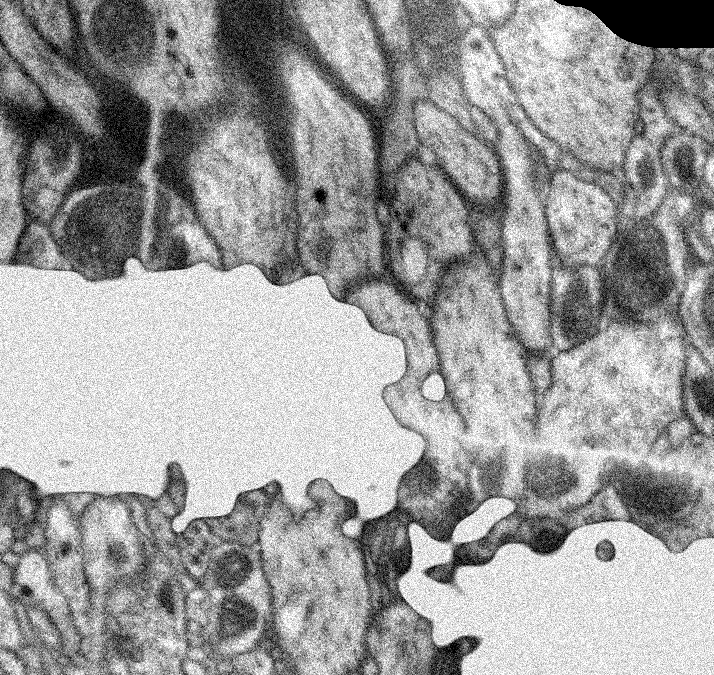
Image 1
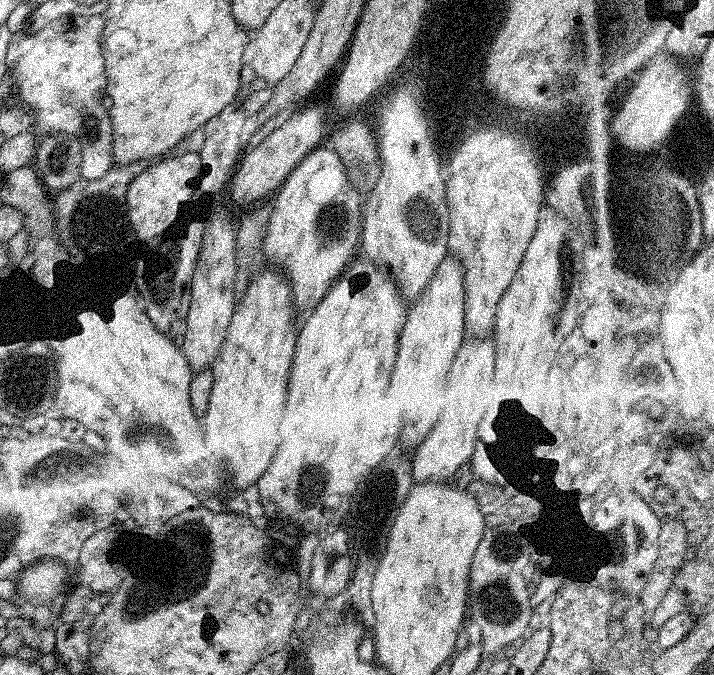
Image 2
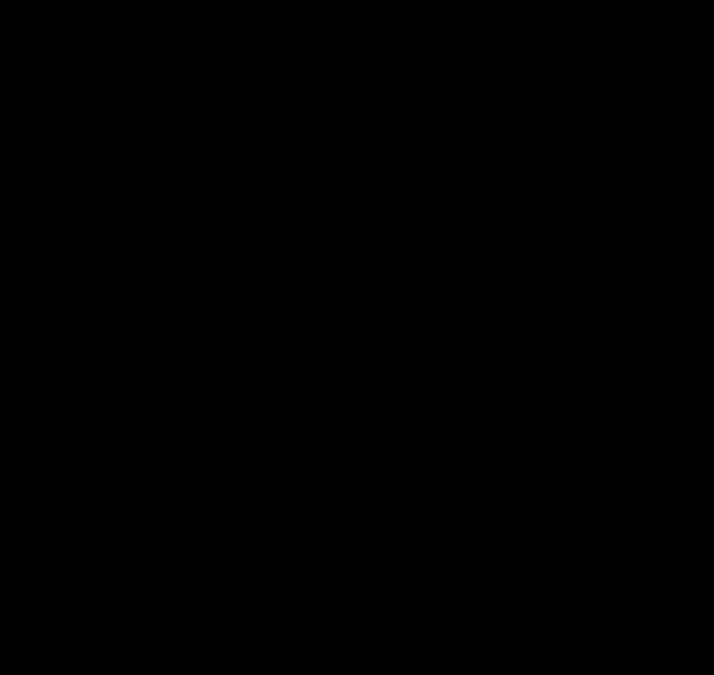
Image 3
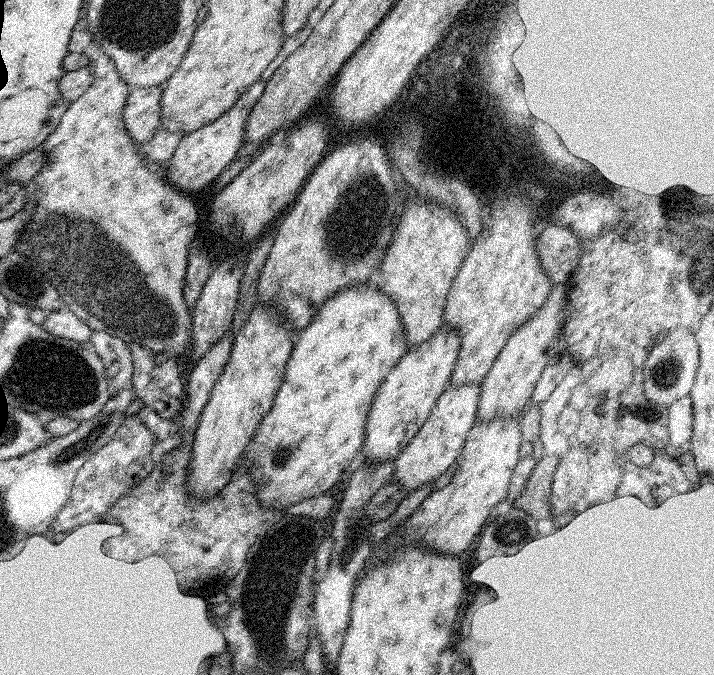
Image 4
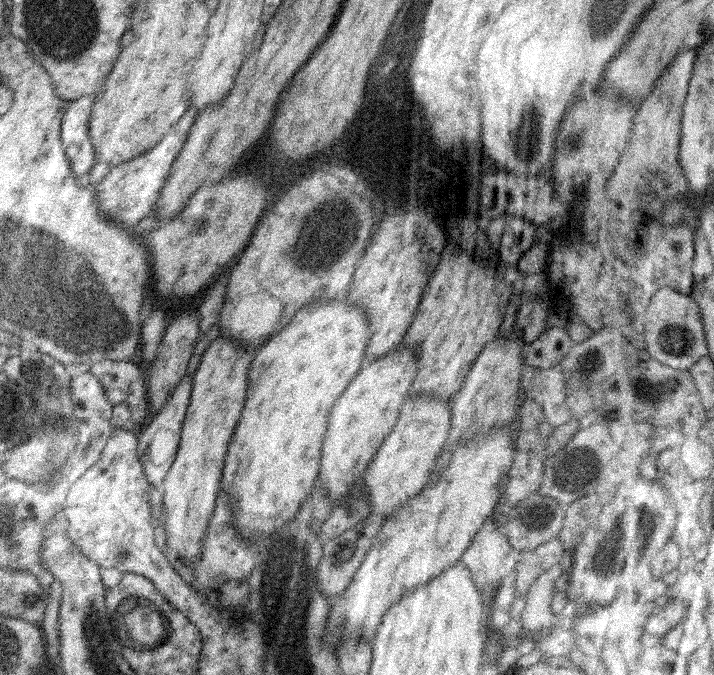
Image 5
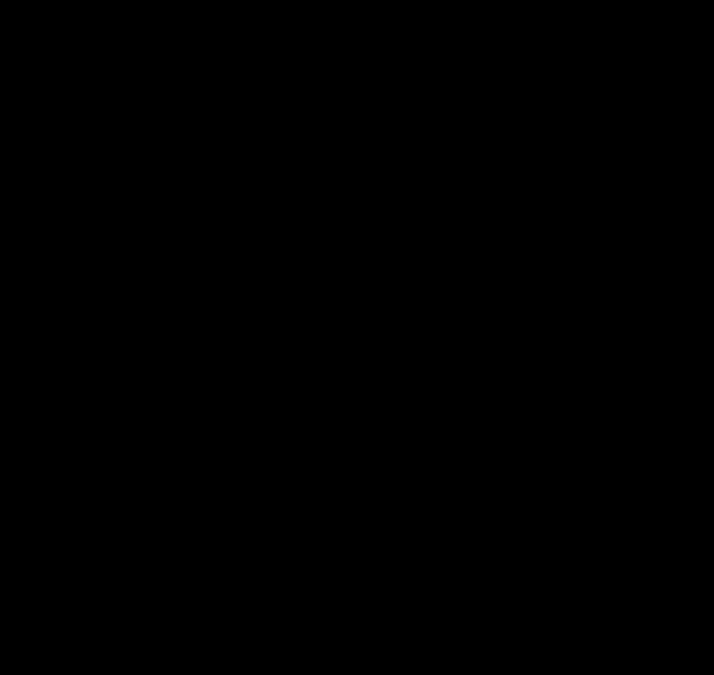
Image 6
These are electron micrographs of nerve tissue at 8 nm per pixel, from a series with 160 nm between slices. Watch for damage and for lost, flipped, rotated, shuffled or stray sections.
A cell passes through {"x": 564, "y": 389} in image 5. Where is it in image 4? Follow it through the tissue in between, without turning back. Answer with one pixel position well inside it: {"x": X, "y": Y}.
{"x": 552, "y": 441}

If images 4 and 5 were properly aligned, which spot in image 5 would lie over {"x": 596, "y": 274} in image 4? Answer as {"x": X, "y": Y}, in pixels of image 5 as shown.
{"x": 562, "y": 247}

